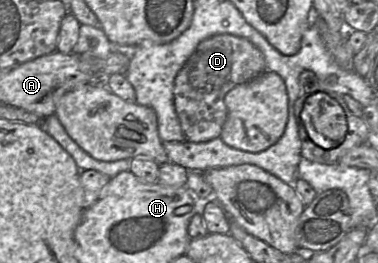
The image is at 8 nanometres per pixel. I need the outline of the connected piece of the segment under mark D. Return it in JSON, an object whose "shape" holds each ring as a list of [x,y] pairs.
{"shape":[[[221,34],[200,42],[174,81],[174,107],[185,141],[207,142],[220,137],[227,118],[225,95],[236,85],[251,81],[266,70],[262,53],[245,38]]]}

